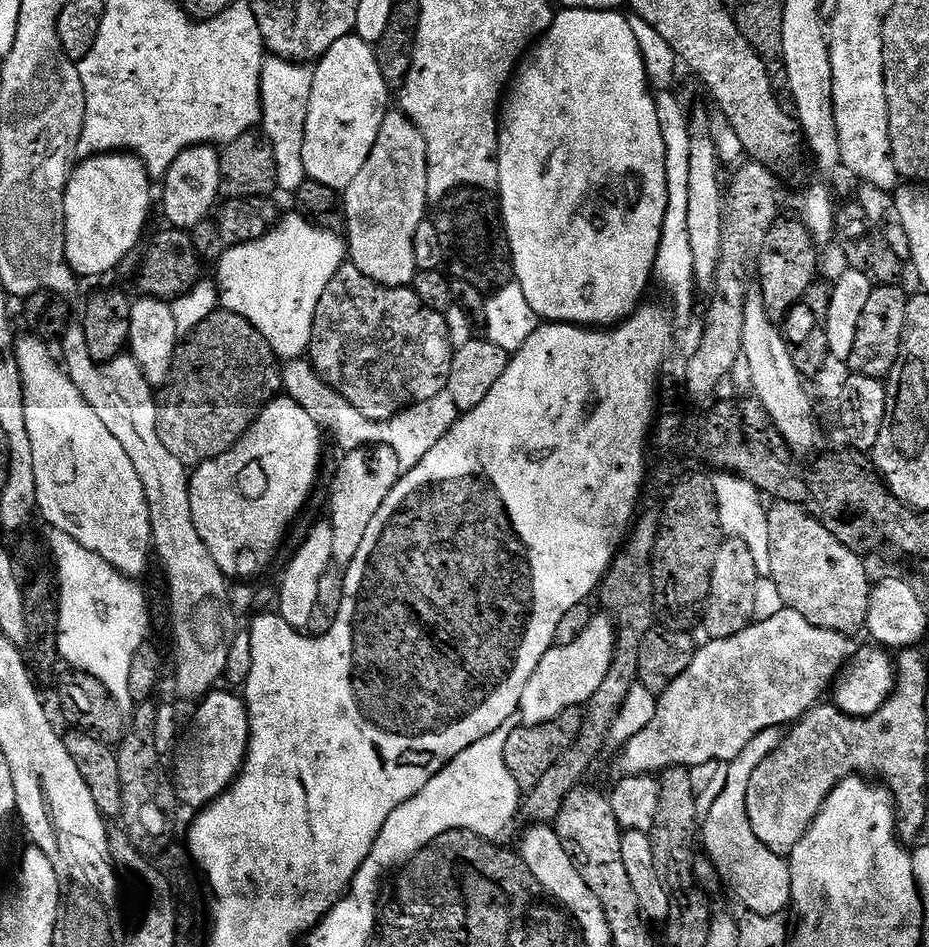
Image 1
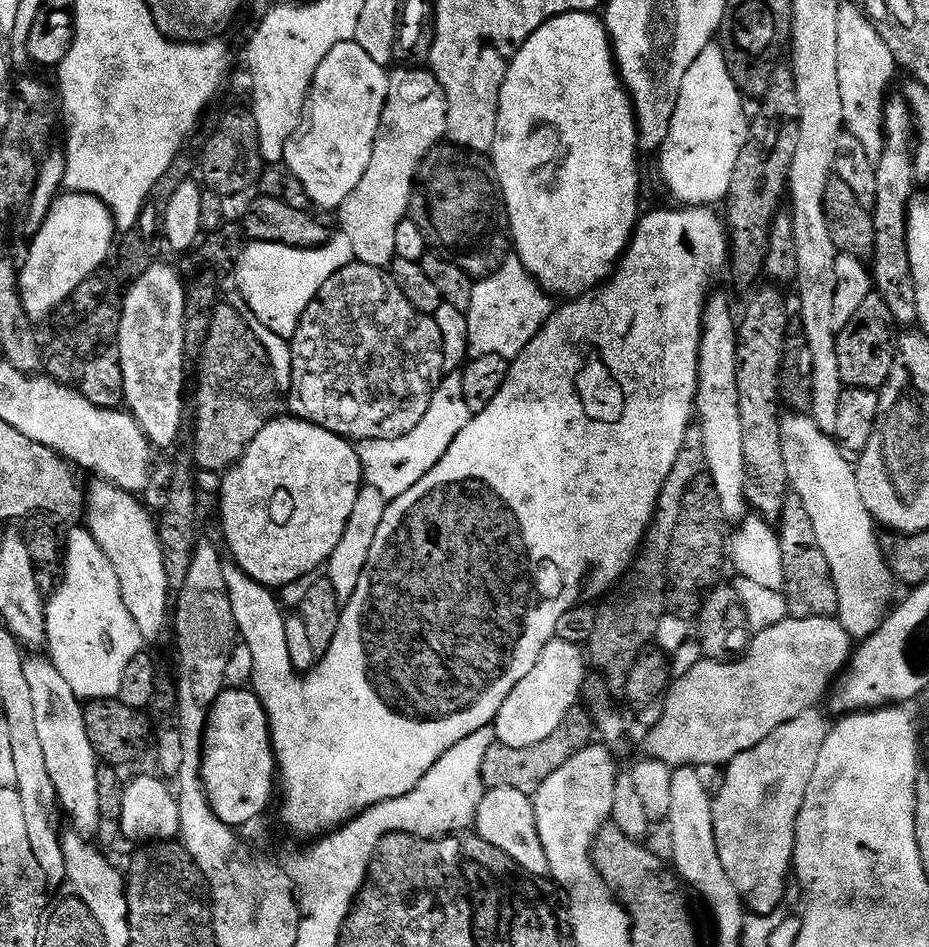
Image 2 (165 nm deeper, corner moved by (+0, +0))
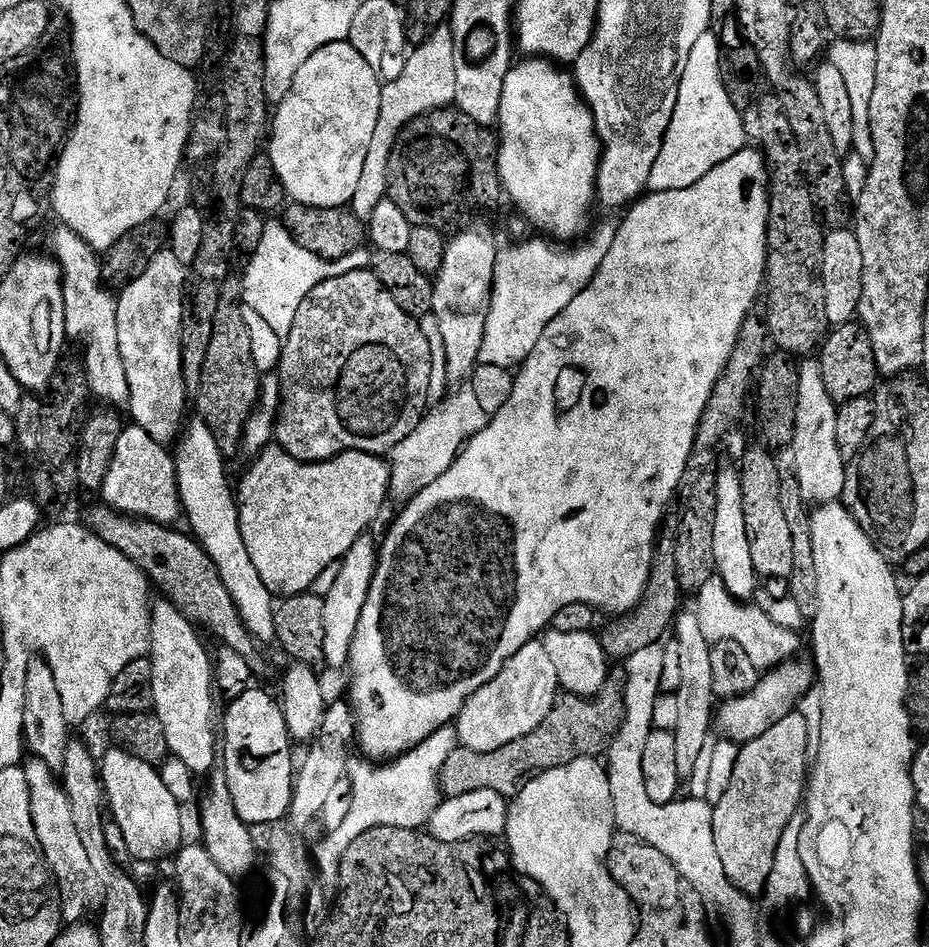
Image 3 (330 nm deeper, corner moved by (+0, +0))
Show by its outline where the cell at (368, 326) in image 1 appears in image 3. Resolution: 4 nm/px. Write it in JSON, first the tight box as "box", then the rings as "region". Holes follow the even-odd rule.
{"box":[274,268,432,464],"region":[[[359,268],[350,274],[332,276],[324,280],[298,306],[298,314],[294,314],[294,326],[288,336],[283,337],[280,349],[280,363],[278,365],[278,379],[280,381],[280,406],[276,414],[274,425],[274,440],[280,449],[295,460],[304,464],[321,464],[324,460],[333,460],[344,452],[368,452],[372,456],[391,453],[420,425],[428,404],[428,387],[432,384],[432,348],[419,328],[417,321],[410,314],[406,314],[394,298],[378,282],[378,278],[368,268]]]}

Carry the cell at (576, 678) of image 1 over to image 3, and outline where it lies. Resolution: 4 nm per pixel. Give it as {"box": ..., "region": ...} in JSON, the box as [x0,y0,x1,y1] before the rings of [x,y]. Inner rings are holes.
{"box":[454,643,560,752],"region":[[[543,643],[522,646],[490,683],[482,686],[464,704],[454,721],[457,741],[472,752],[493,752],[534,730],[550,714],[558,699],[560,683],[546,658]]]}

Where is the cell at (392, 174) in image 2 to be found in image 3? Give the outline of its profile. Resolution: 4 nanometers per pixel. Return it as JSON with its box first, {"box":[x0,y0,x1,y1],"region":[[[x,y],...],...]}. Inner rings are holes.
{"box":[350,26,457,222],"region":[[[441,26],[431,29],[427,35],[428,40],[411,49],[402,66],[402,74],[387,81],[380,89],[382,106],[378,110],[378,126],[374,126],[374,138],[370,138],[370,150],[366,150],[366,163],[362,165],[362,179],[358,181],[358,190],[354,190],[350,205],[350,211],[362,222],[368,222],[378,204],[387,197],[388,163],[401,130],[419,116],[433,112],[435,108],[449,107],[454,101],[457,77],[452,29]]]}

